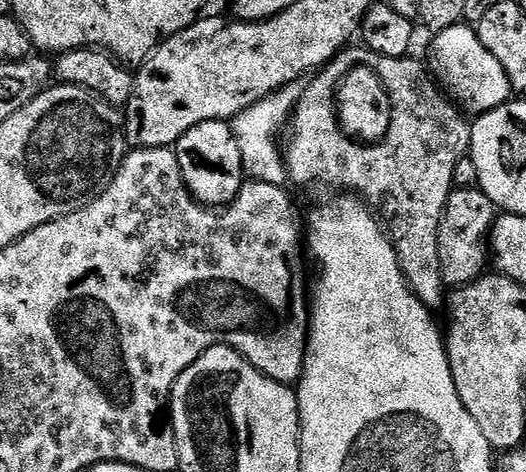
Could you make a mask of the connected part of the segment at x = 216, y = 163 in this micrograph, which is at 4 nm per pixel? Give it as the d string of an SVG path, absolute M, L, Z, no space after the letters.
M216 119L195 125L175 145L177 160L193 198L210 209L224 209L237 200L247 182L243 153L228 122Z

